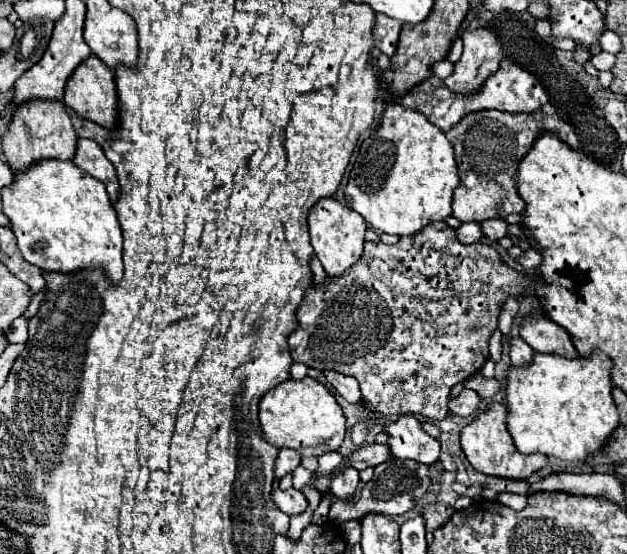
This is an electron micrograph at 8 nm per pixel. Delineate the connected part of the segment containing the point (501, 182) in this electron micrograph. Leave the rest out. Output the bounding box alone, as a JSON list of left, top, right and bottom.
[446,110,578,222]

